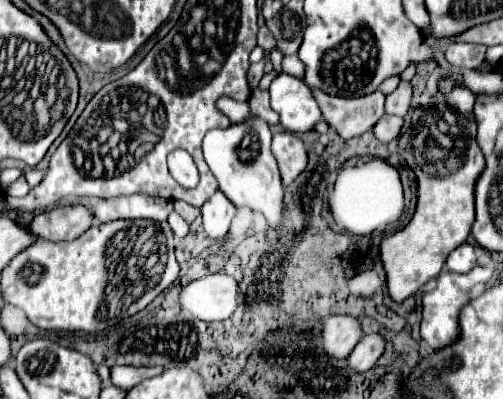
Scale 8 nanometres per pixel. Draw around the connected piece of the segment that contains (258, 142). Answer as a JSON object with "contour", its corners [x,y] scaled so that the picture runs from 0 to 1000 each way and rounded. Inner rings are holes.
{"contour":[[[497,286],[497,301],[477,311],[457,311],[445,326],[414,326],[402,356],[406,401],[429,441],[441,481],[461,501],[465,516],[497,516],[501,526],[517,526],[537,566],[553,566],[561,556],[561,451],[553,431],[553,411],[537,381],[537,316],[509,286]]]}

